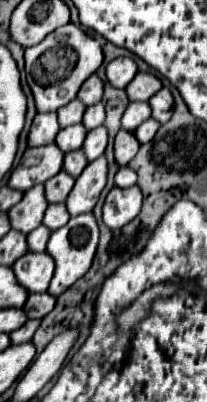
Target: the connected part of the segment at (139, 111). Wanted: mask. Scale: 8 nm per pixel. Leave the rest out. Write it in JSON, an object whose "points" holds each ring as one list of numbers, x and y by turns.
{"points":[[131,102,123,114,123,128,125,130,135,130,139,128,147,118,151,116,151,106,149,102]]}

